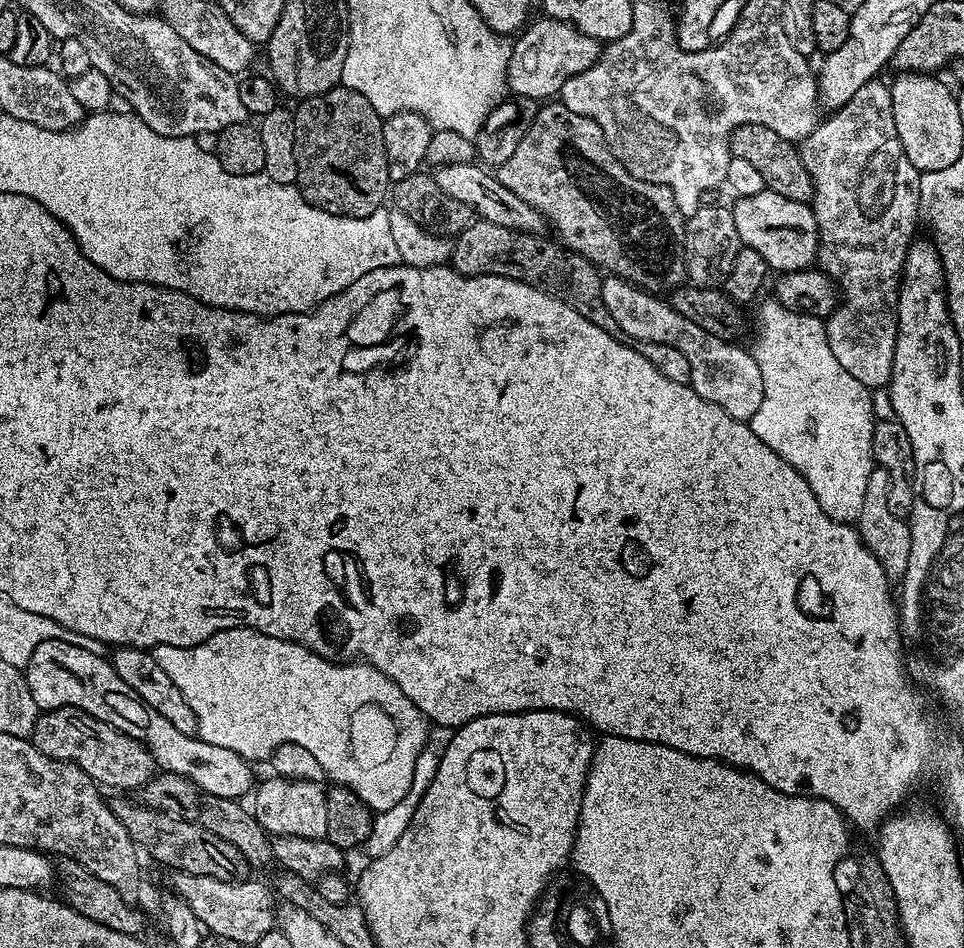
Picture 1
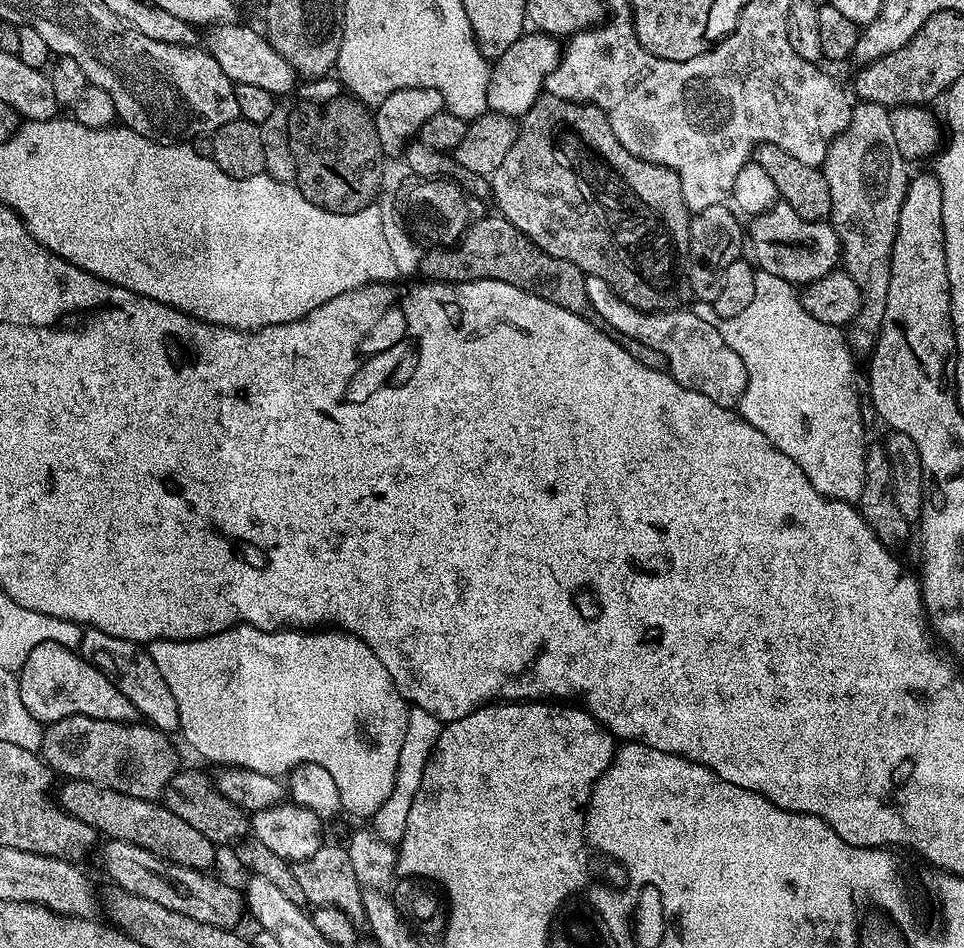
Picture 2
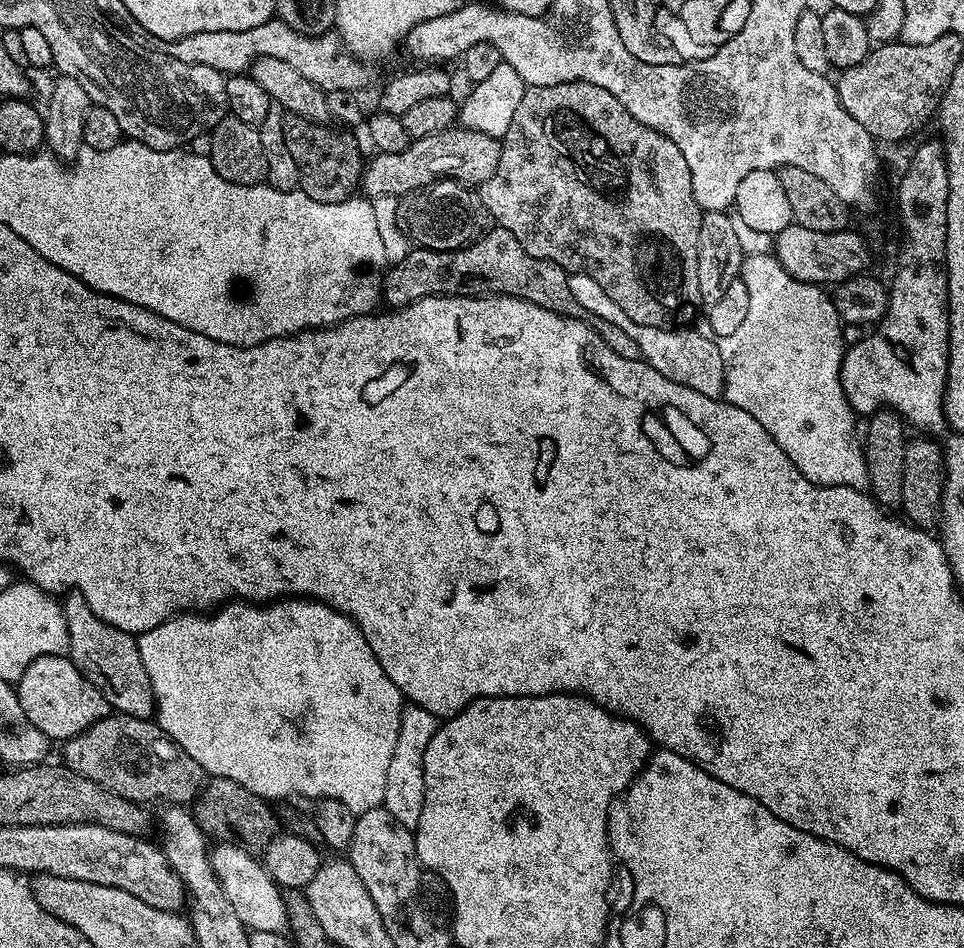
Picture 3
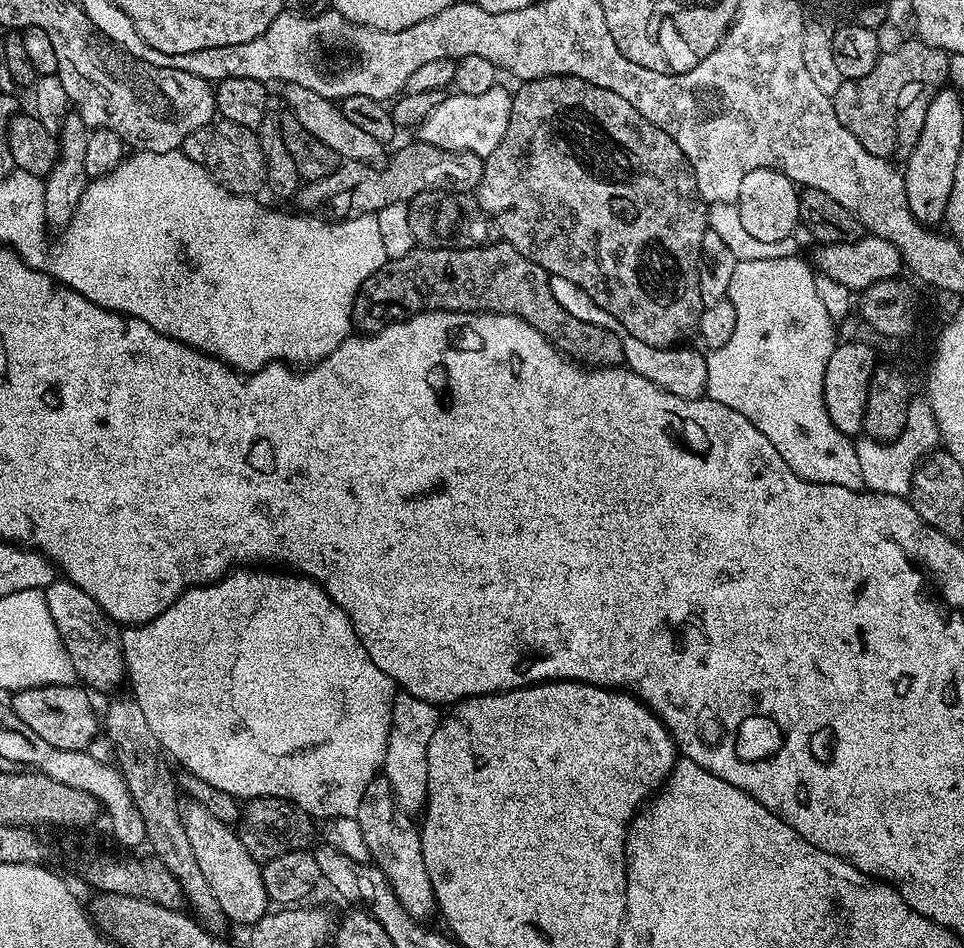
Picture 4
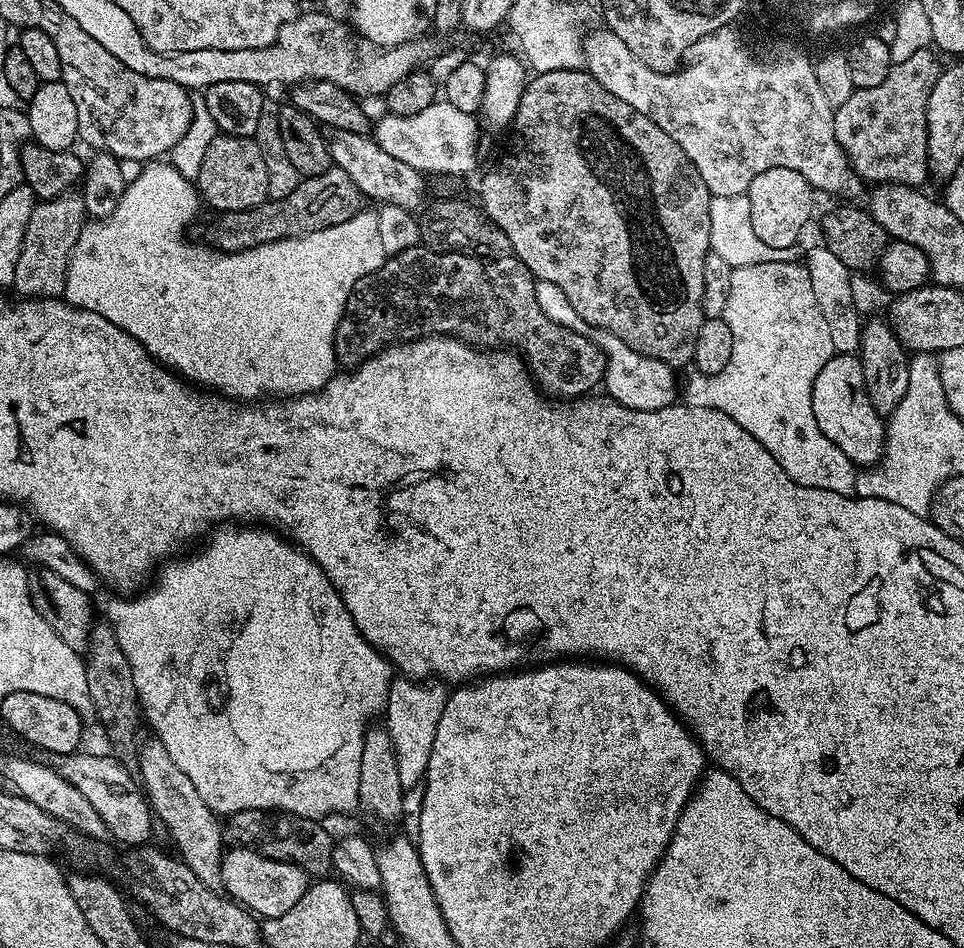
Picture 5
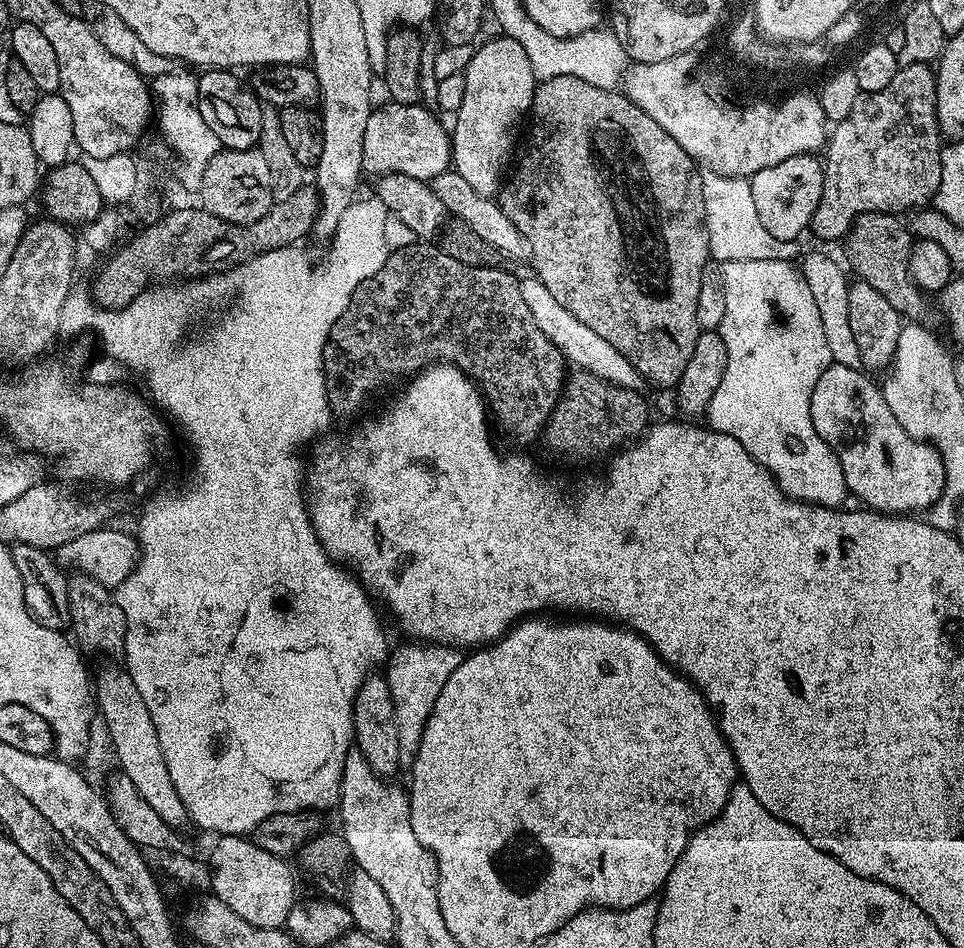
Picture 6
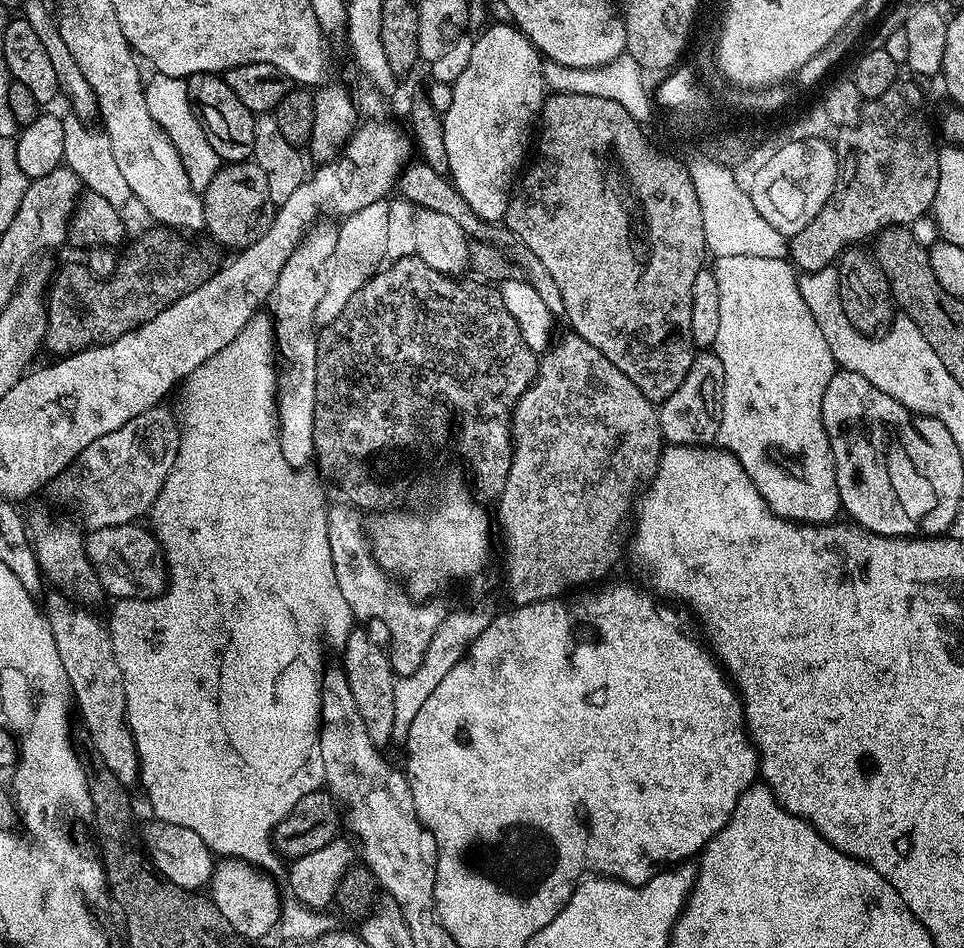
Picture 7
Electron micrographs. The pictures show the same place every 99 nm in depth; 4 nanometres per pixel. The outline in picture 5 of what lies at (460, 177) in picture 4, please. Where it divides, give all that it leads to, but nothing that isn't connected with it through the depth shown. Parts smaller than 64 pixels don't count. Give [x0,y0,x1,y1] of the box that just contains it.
[203,166,366,252]

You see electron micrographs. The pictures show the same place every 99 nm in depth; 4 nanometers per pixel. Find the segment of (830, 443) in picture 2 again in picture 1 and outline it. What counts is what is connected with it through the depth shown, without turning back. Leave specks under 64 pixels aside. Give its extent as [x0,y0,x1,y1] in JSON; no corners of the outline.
[750,298,874,525]

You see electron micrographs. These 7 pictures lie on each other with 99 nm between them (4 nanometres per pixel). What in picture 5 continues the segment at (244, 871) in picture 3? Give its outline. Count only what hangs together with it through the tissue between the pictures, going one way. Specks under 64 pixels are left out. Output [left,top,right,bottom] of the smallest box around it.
[138,736,224,887]

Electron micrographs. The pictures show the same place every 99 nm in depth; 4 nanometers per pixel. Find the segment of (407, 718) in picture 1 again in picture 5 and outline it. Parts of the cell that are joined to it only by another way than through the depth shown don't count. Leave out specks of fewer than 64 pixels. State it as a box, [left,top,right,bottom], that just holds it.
[110,526,394,821]

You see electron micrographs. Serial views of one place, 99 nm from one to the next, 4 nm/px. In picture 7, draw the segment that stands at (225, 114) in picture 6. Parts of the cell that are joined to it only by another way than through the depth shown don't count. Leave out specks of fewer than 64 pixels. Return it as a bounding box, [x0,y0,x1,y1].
[187,72,256,162]

